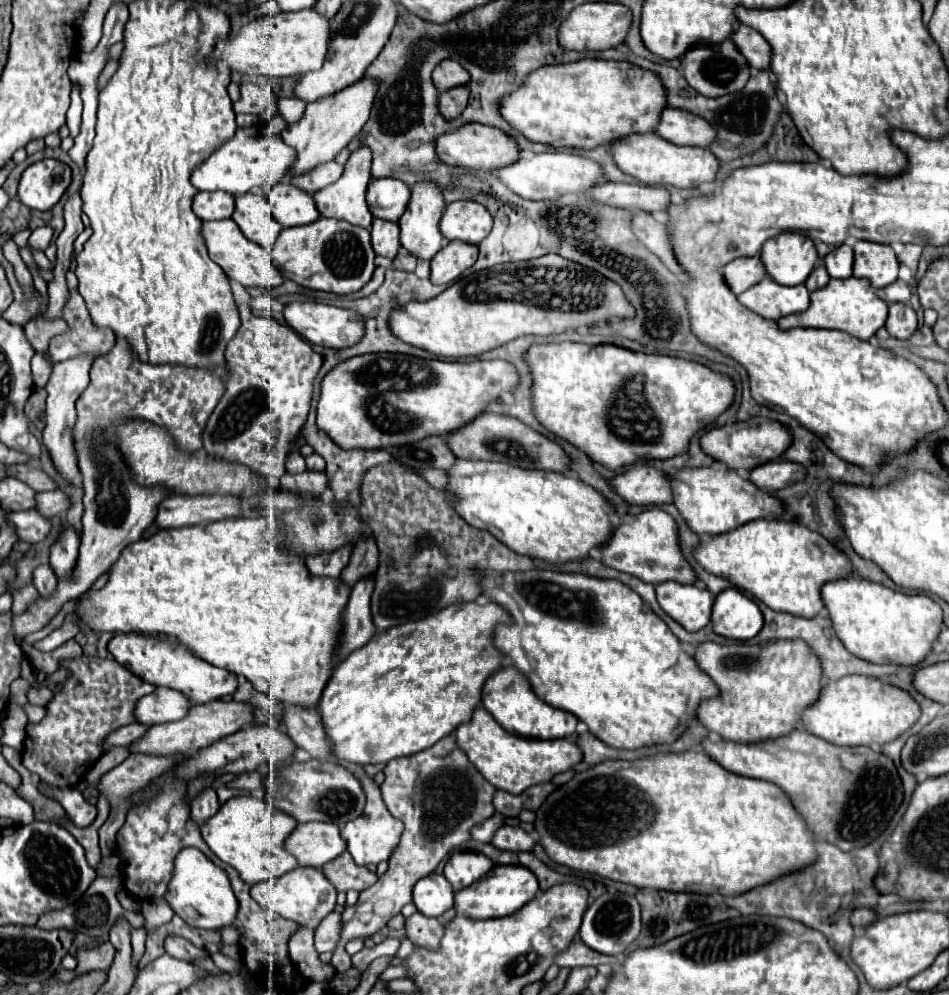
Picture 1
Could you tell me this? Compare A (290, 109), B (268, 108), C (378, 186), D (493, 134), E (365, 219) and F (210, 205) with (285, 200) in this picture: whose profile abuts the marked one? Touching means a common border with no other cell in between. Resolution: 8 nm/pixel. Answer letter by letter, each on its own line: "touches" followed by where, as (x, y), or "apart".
A: apart
B: apart
C: apart
D: apart
E: touches (316, 205)
F: apart

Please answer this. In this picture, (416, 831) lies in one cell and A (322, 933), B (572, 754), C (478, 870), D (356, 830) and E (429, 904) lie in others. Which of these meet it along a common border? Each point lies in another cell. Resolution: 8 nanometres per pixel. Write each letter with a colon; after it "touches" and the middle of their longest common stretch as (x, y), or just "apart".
A: touches (338, 933)
B: touches (472, 763)
C: touches (455, 849)
D: touches (392, 817)
E: touches (417, 881)

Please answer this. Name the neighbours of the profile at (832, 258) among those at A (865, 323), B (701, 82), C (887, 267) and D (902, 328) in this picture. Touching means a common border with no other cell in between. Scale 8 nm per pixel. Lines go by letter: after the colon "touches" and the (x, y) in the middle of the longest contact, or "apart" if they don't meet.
A: touches (840, 278)
B: apart
C: touches (853, 258)
D: apart

